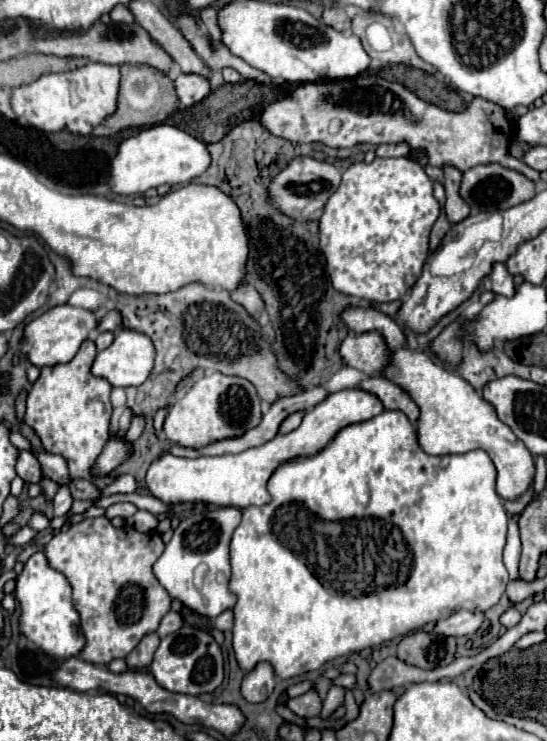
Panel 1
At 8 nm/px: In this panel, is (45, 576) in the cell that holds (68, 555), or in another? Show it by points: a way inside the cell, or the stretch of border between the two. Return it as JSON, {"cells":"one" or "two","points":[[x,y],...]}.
{"cells":"two","points":[[43,551],[48,564],[54,570],[61,572],[70,583],[73,605],[78,611],[80,628],[85,638],[84,646]]}

